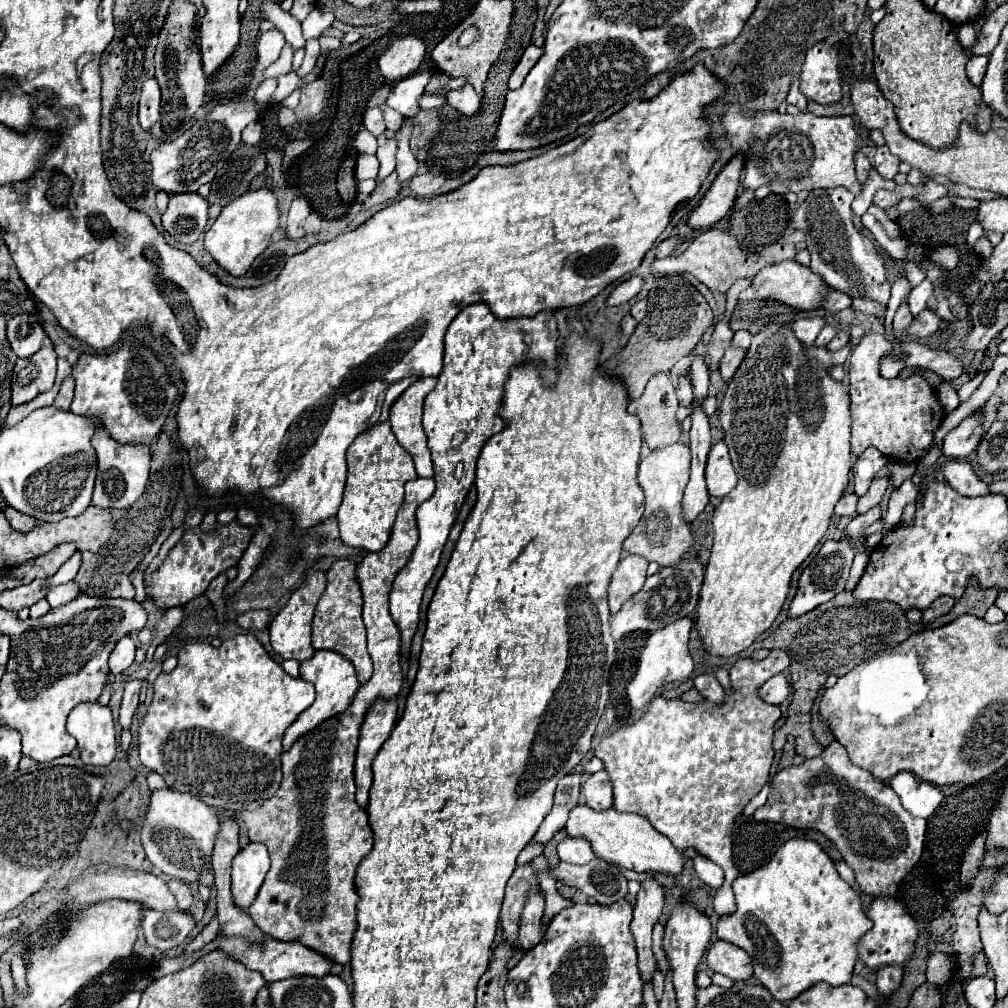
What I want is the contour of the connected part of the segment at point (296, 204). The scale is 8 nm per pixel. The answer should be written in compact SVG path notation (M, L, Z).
M295 196L289 214L287 214L287 236L289 238L301 238L305 234L303 222L311 214L311 206L305 200L305 196Z

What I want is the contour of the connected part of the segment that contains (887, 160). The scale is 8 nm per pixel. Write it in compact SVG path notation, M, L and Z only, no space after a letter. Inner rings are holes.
M879 146L875 156L873 156L873 168L885 178L885 180L891 180L897 172L899 172L899 164L901 160L897 156L893 156L889 152L887 146Z

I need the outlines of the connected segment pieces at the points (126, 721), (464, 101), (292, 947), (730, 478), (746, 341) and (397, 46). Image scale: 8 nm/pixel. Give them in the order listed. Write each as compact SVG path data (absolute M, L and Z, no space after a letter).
M129 682L125 686L125 694L123 694L123 702L121 702L121 710L119 710L119 724L123 730L129 730L131 728L131 722L133 722L133 716L135 716L135 710L139 706L139 688L141 688L141 682Z
M465 84L459 90L451 90L447 94L447 102L461 114L477 114L483 106L483 96L477 94L471 84Z
M269 936L265 938L265 942L261 946L249 946L249 942L245 942L241 938L229 938L229 942L223 942L219 948L225 950L227 954L231 954L233 958L237 958L239 962L243 962L249 970L259 970L267 982L275 982L275 980L283 980L283 978L291 978L291 976L323 978L335 966L327 956L303 946L301 942L281 942L281 940L273 940Z
M717 442L711 448L705 478L707 478L709 496L725 496L737 484L737 474L733 470L729 450L727 450L725 442Z
M739 330L733 334L733 340L731 340L731 346L733 348L739 348L739 350L747 350L751 344L751 334L747 330Z
M403 36L395 40L379 58L379 70L387 80L405 78L421 66L425 58L425 44L417 36Z

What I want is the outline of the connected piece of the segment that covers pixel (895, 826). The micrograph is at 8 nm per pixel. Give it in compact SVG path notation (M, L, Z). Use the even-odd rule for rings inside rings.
M831 742L821 756L779 770L765 806L755 810L753 818L819 830L835 842L843 860L855 872L859 890L869 896L895 896L899 882L921 858L927 828L923 818L913 818L901 810L901 802L889 784L855 766L839 742Z

